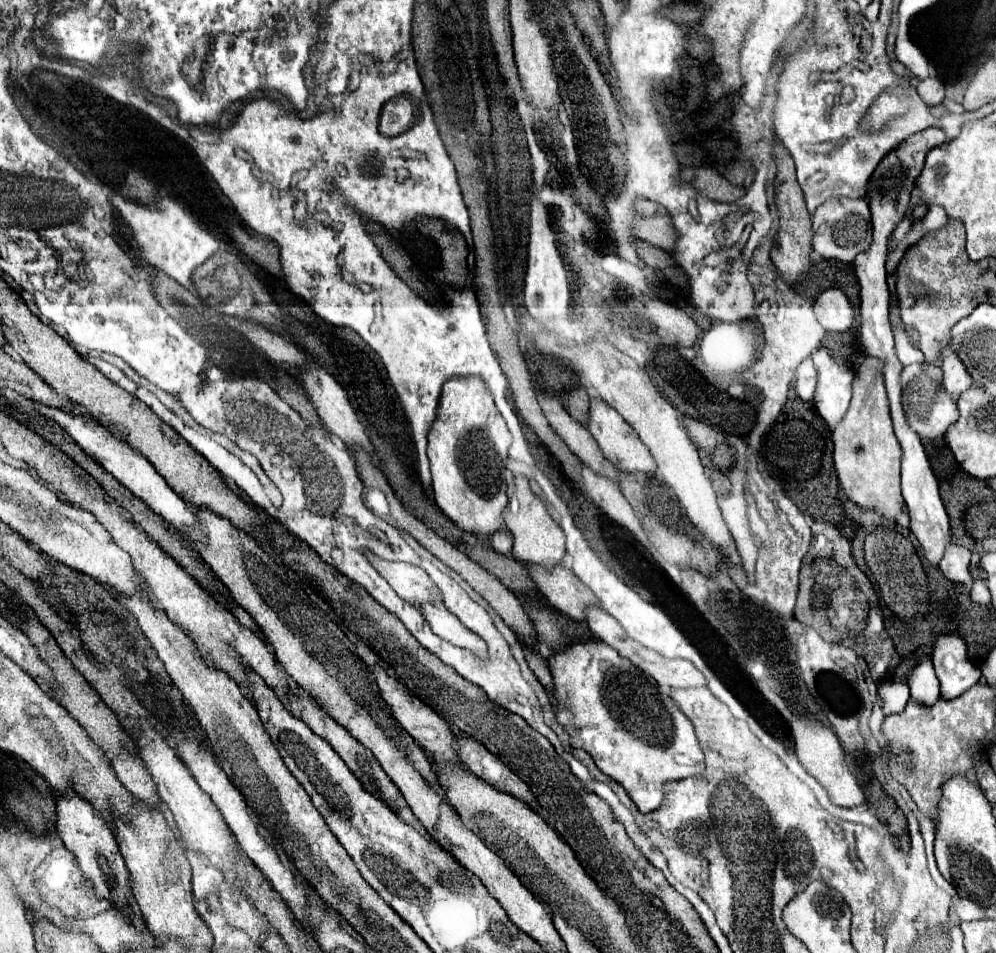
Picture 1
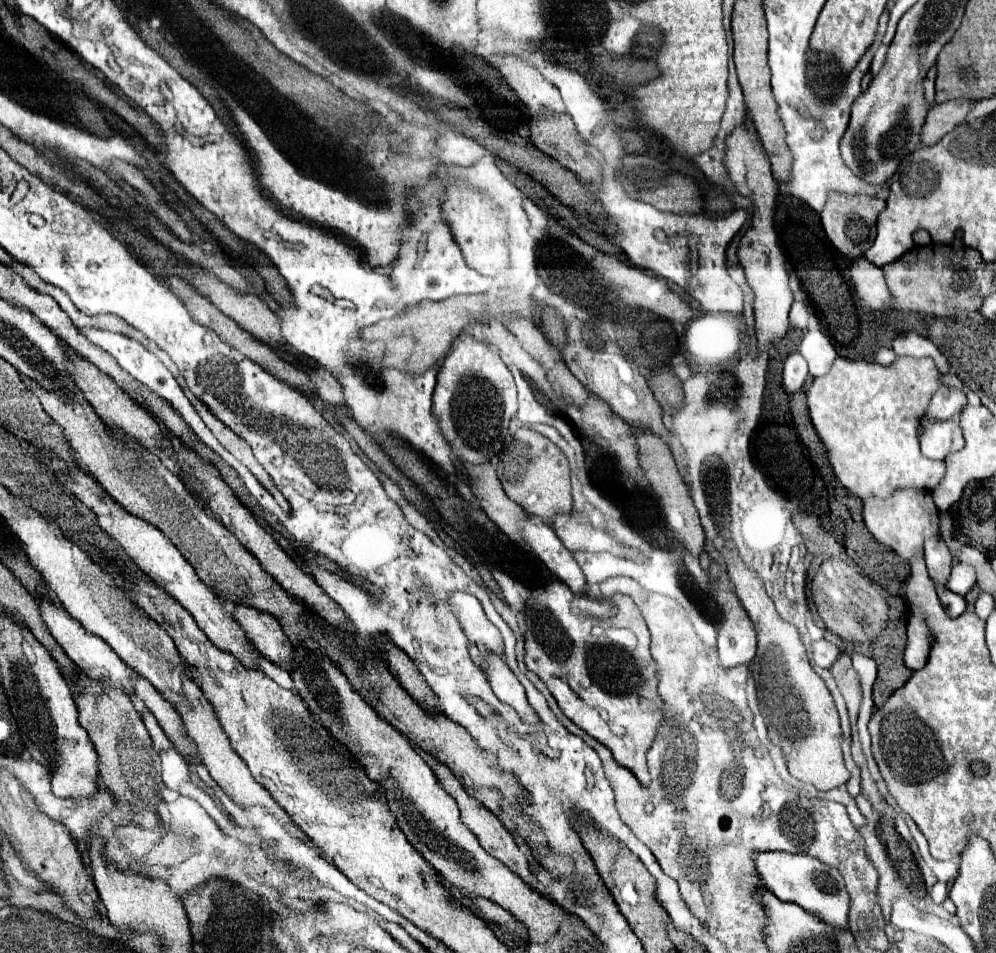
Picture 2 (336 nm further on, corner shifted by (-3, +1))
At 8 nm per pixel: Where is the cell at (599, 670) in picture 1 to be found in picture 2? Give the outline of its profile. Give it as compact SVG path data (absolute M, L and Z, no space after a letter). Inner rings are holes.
M553 580L545 588L531 592L525 606L525 624L527 670L535 672L547 684L559 708L571 722L575 722L581 730L609 748L615 762L635 772L635 778L641 786L649 786L651 776L647 770L647 752L663 720L663 700L657 692L657 664L649 654L649 630L635 602L629 596L591 600L589 596L573 594L559 580Z

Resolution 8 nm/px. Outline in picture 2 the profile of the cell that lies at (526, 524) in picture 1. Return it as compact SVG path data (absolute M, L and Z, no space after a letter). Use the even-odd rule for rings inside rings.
M521 428L503 448L497 464L497 476L505 494L517 502L527 514L539 516L545 524L553 524L557 514L571 514L571 482L565 454L545 436Z

